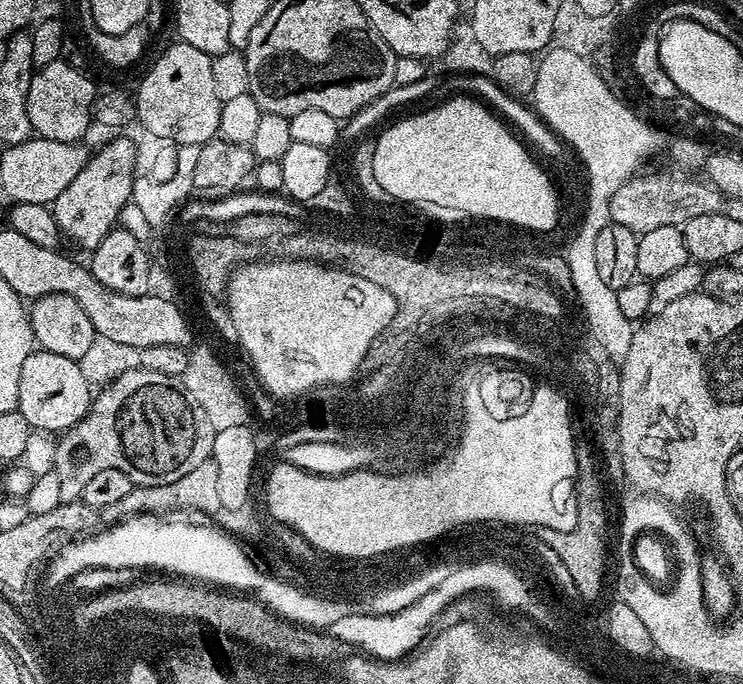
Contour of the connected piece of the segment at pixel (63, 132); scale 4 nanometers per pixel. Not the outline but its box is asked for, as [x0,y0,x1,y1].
[26,58,98,144]

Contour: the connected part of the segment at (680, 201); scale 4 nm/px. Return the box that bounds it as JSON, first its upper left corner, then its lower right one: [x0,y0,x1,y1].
[610,172,725,233]

